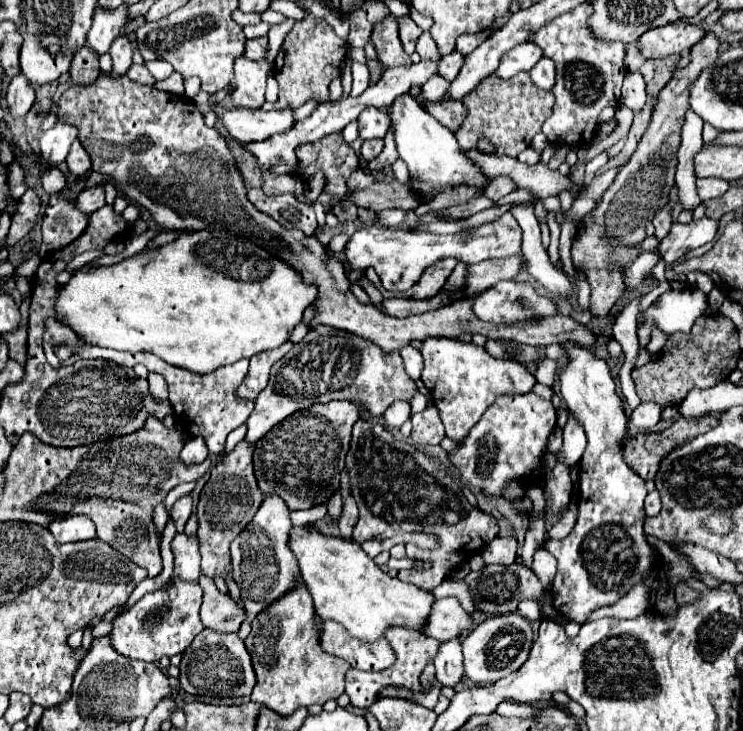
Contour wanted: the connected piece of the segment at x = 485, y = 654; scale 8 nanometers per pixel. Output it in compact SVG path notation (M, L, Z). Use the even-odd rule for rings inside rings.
M518 612L488 618L486 622L478 624L468 636L462 638L466 678L470 678L476 684L494 684L506 674L512 674L526 662L532 640L534 640L534 634L532 634L530 622Z

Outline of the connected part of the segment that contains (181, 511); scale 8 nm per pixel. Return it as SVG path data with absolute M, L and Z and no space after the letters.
M186 494L180 500L176 500L176 504L172 506L172 518L176 522L178 532L184 532L184 524L190 518L190 514L192 514L192 496Z

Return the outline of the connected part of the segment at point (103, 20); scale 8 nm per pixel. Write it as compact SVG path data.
M98 6L86 44L96 54L104 54L110 50L112 40L126 28L126 24L128 24L128 6L120 6L118 10L102 10L102 6Z

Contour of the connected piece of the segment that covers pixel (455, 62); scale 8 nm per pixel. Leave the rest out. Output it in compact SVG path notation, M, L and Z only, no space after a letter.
M454 50L452 54L448 56L442 56L440 60L440 68L438 68L438 74L444 76L446 80L454 80L458 76L458 70L462 68L462 58L466 58L464 54L460 54L458 50Z

